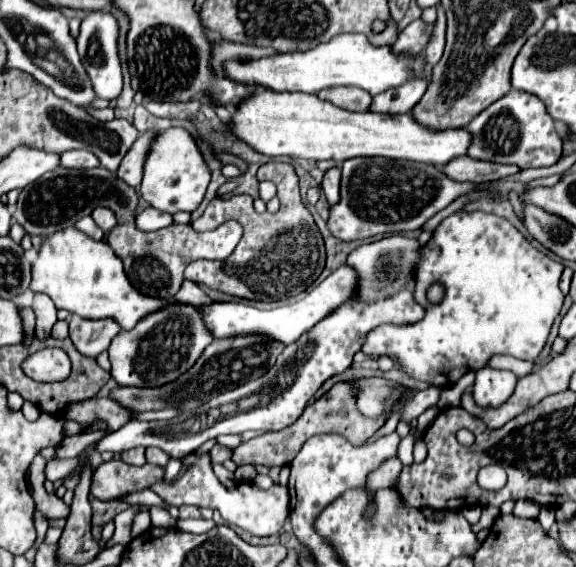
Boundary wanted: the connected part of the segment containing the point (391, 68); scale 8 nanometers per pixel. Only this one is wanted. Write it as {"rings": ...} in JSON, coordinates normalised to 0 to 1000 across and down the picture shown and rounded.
{"rings":[[[583,62],[576,72],[559,76],[531,93],[476,93],[469,101],[451,101],[441,108],[406,108],[396,104],[385,115],[389,136],[420,150],[458,153],[469,160],[521,160],[552,164],[556,157],[615,150],[635,157],[642,168],[670,160],[674,153],[691,153],[708,132],[726,132],[747,139],[736,104],[688,104],[677,83],[646,83],[632,62]]]}

